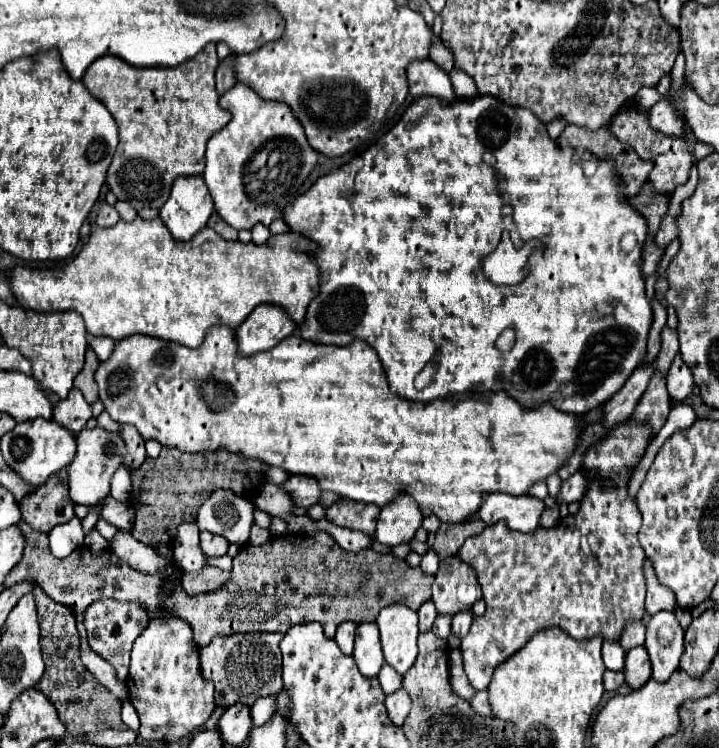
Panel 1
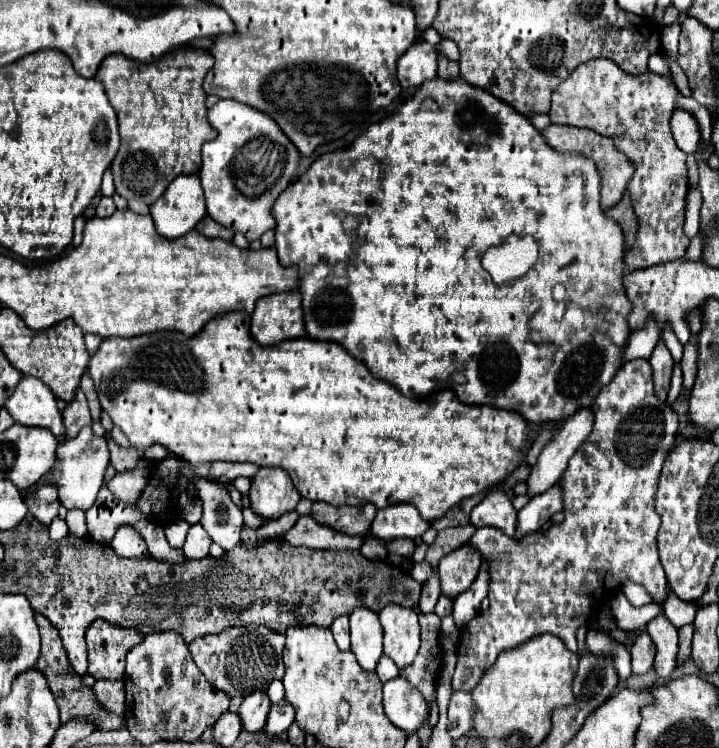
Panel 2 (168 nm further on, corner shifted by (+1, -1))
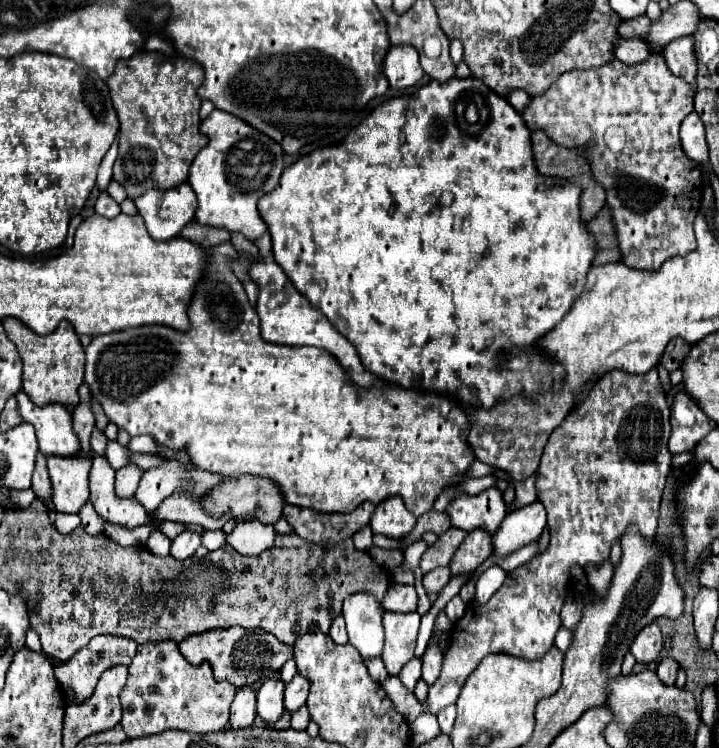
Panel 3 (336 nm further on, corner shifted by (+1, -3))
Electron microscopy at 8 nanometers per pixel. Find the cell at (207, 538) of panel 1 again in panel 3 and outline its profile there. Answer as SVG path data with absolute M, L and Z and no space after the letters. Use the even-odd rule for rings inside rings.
M183 530L179 536L173 538L171 544L171 556L177 560L185 560L189 556L193 556L193 552L201 546L201 536L191 532L191 530Z

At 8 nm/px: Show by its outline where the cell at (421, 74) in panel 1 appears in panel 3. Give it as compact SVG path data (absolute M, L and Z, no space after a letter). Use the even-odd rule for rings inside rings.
M391 46L383 60L383 72L391 88L415 86L423 78L417 50L409 46Z

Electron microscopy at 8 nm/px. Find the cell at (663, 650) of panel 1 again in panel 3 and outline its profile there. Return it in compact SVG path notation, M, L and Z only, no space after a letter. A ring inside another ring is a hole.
M663 658L657 668L657 676L661 678L663 684L675 684L679 672L679 664L673 658Z

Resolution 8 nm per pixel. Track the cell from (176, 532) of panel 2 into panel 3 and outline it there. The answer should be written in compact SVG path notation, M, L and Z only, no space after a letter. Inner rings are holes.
M153 532L149 534L145 546L149 548L149 552L153 552L155 556L169 556L169 546L171 546L171 540L163 534L163 532Z

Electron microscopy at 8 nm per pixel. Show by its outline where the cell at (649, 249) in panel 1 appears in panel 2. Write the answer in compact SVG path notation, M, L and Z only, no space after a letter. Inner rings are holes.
M597 58L577 66L571 76L557 86L551 98L549 118L553 124L589 128L615 140L615 148L633 164L635 174L629 182L633 208L639 216L637 244L625 254L627 270L641 270L661 262L679 260L689 246L683 234L687 182L687 154L677 146L669 130L671 112L677 108L677 90L669 78L653 72L641 76L625 74L617 64Z

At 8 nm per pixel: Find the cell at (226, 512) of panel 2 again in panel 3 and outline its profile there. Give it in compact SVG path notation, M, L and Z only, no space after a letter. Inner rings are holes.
M215 530L215 532L205 532L203 534L203 546L207 550L217 550L225 546L225 532L223 530Z

